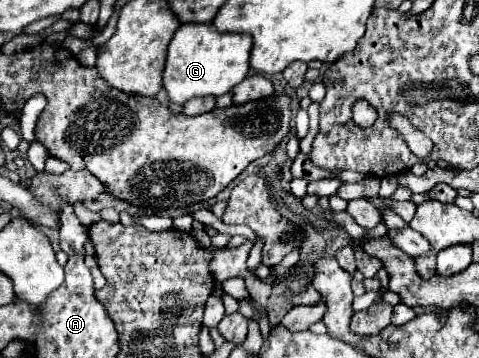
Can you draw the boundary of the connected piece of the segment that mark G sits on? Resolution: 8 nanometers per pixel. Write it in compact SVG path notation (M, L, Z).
M182 23L170 45L162 71L162 87L172 103L184 105L192 97L220 97L232 91L248 75L248 57L252 49L250 35L218 33L212 23Z

